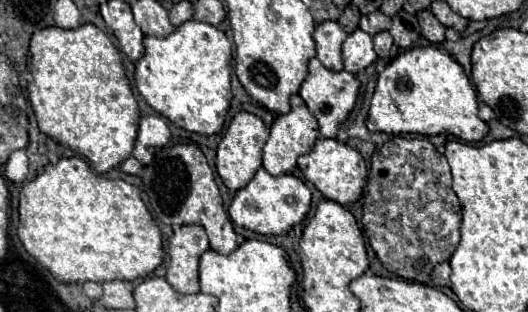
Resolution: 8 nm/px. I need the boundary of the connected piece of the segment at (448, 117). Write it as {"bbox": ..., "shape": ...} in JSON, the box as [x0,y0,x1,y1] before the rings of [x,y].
{"bbox":[366,46,488,142],"shape":[[[424,46],[424,48],[410,48],[396,56],[384,72],[378,76],[378,84],[372,96],[372,104],[366,118],[368,130],[374,132],[386,132],[386,134],[440,134],[448,132],[464,142],[478,142],[488,134],[486,122],[478,118],[478,98],[476,92],[464,72],[464,68],[446,52],[442,52],[436,46]]]}

